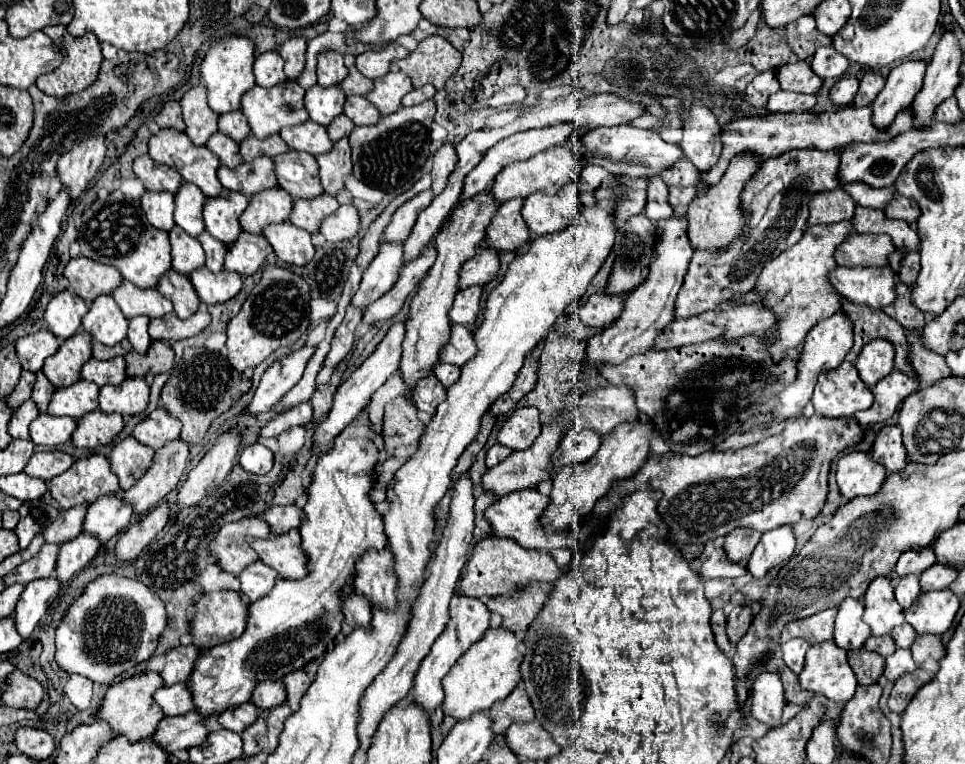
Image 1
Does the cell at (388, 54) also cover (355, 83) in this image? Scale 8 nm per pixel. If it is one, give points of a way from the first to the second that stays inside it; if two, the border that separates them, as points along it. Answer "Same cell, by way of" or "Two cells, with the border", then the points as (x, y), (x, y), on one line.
Two cells, with the border (356, 66), (361, 75), (364, 75), (365, 77), (367, 77), (367, 79), (371, 79), (371, 81), (374, 82)

